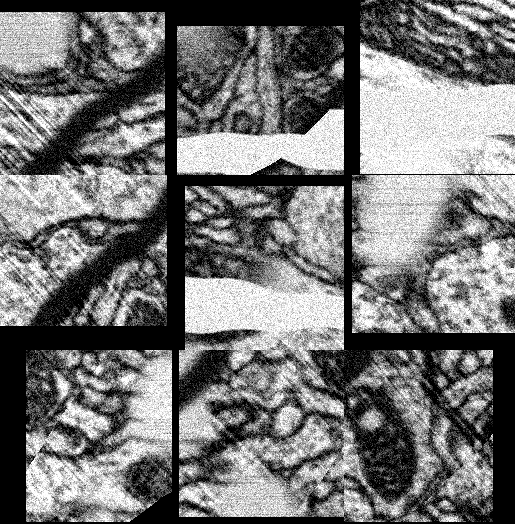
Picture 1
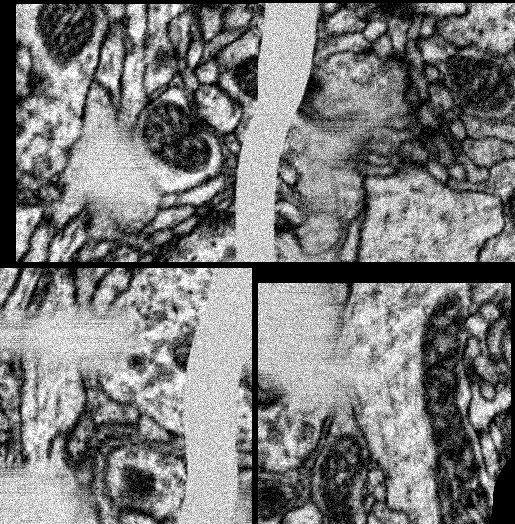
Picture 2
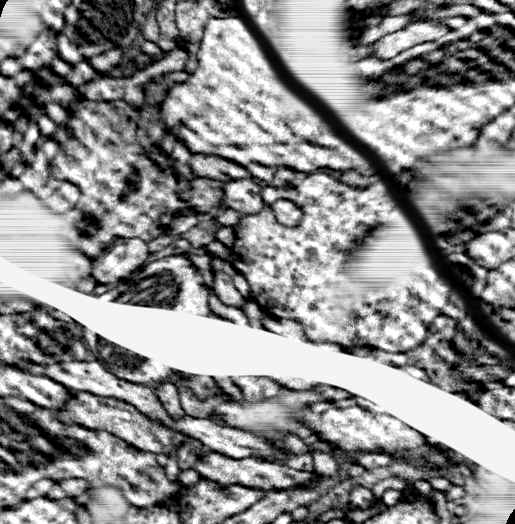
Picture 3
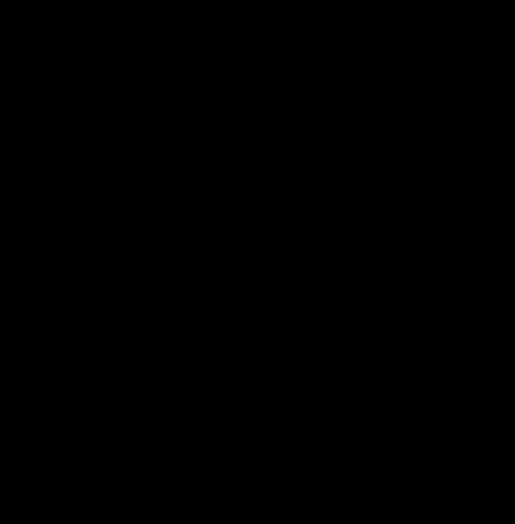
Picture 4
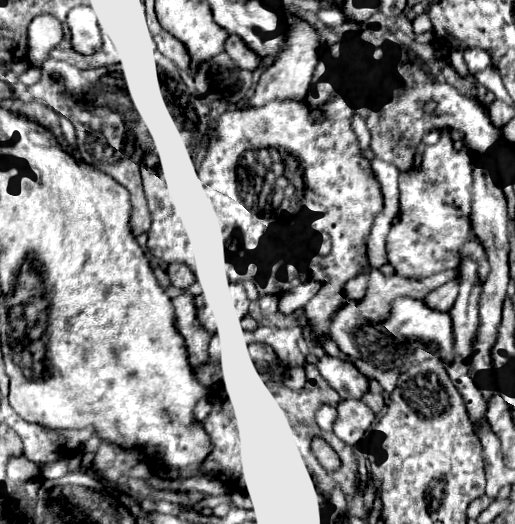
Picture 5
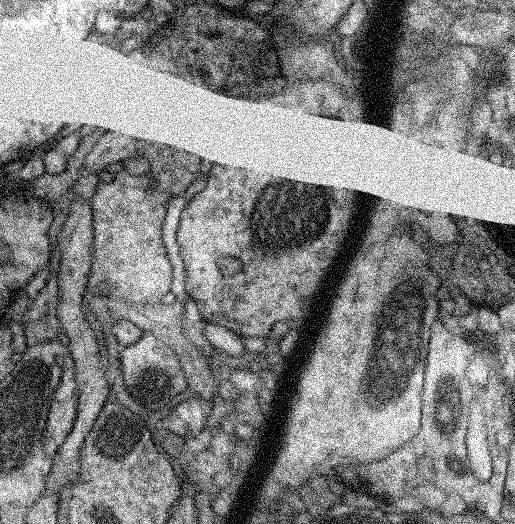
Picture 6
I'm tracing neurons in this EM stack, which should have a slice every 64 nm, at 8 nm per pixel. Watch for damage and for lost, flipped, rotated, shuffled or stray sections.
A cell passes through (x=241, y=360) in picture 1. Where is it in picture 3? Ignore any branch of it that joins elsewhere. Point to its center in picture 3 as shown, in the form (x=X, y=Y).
(x=224, y=285)

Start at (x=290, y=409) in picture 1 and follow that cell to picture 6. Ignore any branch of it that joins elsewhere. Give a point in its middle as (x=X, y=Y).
(x=128, y=335)

